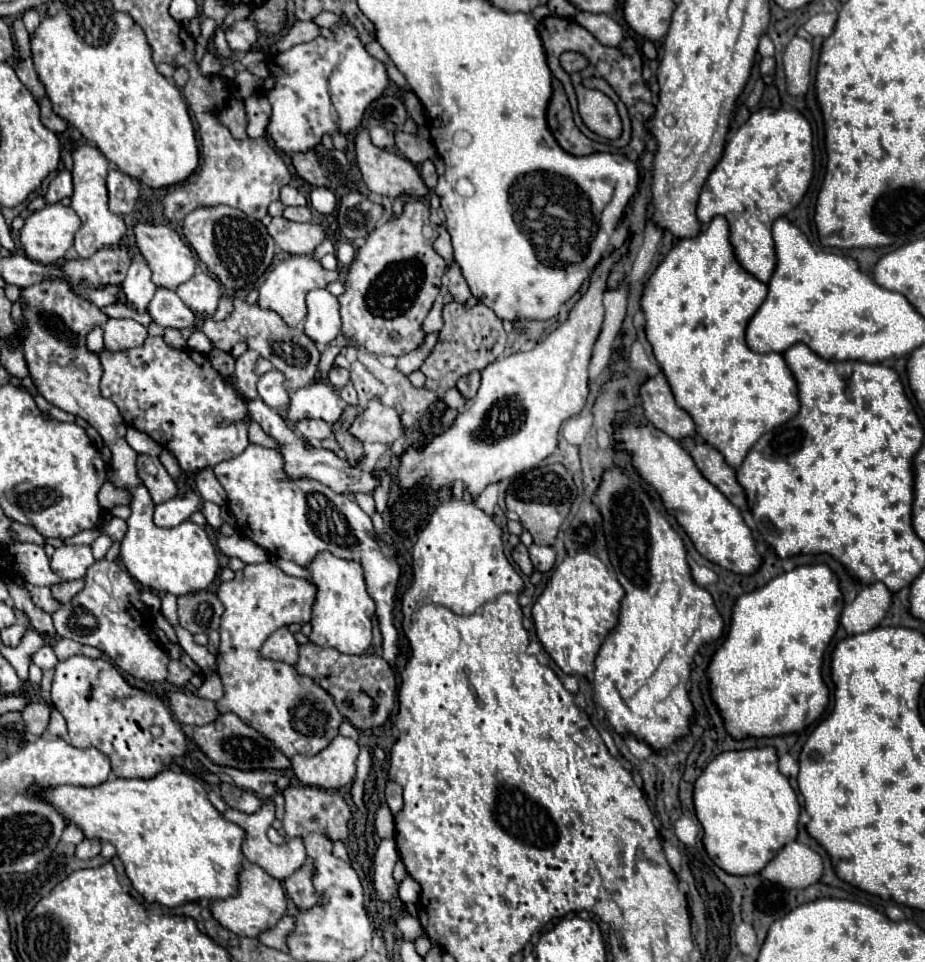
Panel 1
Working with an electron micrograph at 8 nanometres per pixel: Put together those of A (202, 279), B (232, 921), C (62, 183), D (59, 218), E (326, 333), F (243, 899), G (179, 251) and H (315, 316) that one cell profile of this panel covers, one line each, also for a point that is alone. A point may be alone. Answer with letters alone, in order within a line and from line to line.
A
B F
C
D
E H
G

